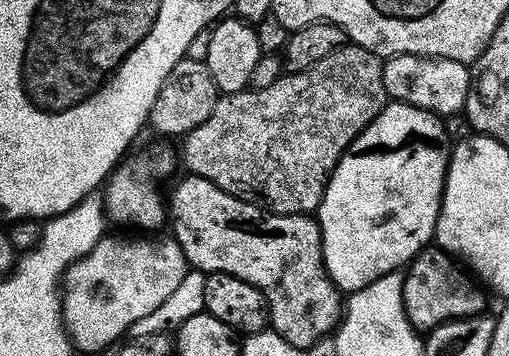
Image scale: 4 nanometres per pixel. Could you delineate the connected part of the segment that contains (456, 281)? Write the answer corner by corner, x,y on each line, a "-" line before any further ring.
440,247
422,249
409,262
403,276
403,305
407,311
407,319
418,331
433,330
446,321
477,319
484,314
481,312
485,309
486,290
458,264
452,253
447,253

